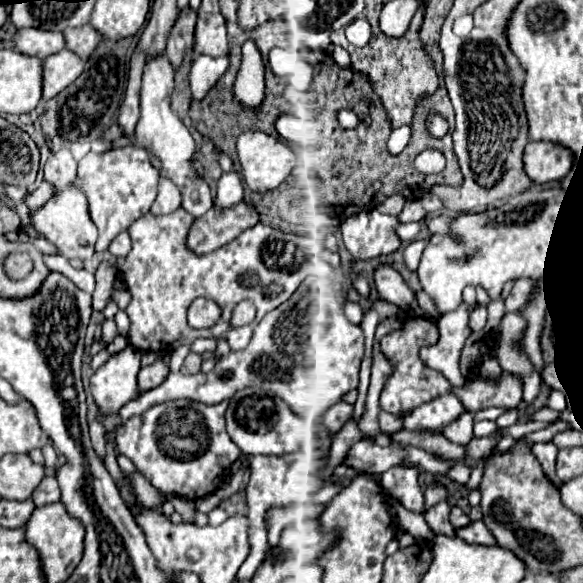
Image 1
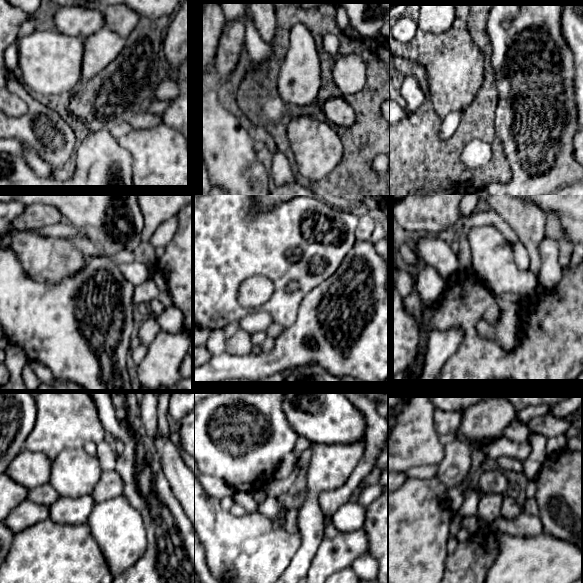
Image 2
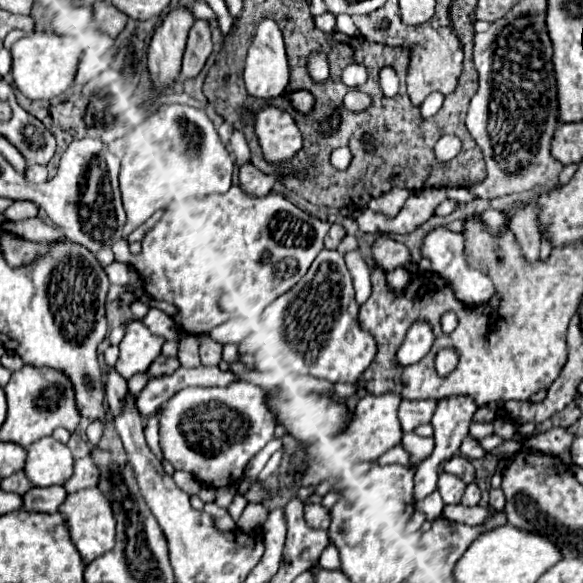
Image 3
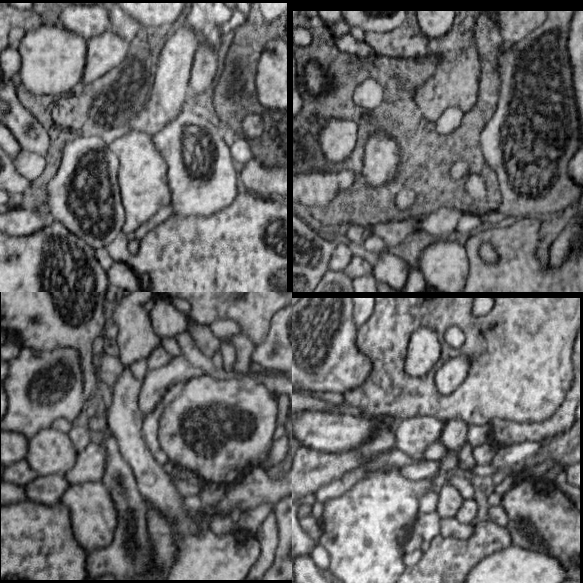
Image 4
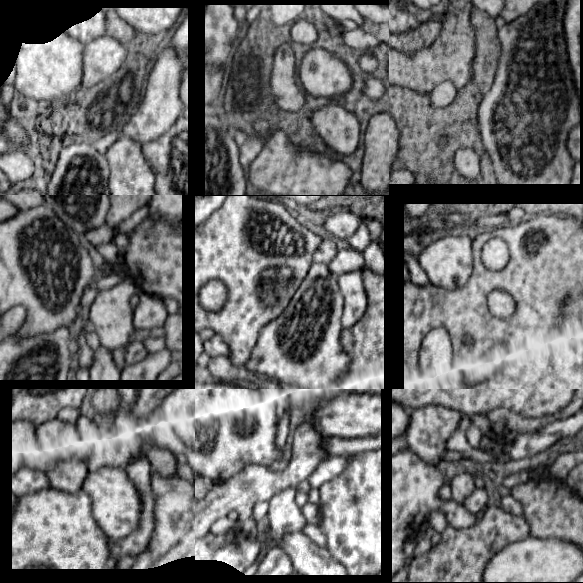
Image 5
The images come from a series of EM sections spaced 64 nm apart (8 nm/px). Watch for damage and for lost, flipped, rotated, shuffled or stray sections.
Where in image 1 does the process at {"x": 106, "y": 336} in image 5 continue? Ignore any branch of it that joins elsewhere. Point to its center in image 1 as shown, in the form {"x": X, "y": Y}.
{"x": 112, "y": 385}

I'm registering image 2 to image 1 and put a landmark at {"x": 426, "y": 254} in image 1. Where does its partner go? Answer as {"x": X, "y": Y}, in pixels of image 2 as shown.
{"x": 479, "y": 231}

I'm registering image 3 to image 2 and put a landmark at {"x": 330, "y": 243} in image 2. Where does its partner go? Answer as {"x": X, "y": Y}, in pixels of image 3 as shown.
{"x": 301, "y": 247}

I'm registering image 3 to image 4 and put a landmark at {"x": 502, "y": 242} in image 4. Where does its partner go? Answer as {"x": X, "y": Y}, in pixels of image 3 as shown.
{"x": 492, "y": 219}

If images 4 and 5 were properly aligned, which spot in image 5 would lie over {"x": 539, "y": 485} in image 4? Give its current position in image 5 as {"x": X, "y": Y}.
{"x": 550, "y": 476}

